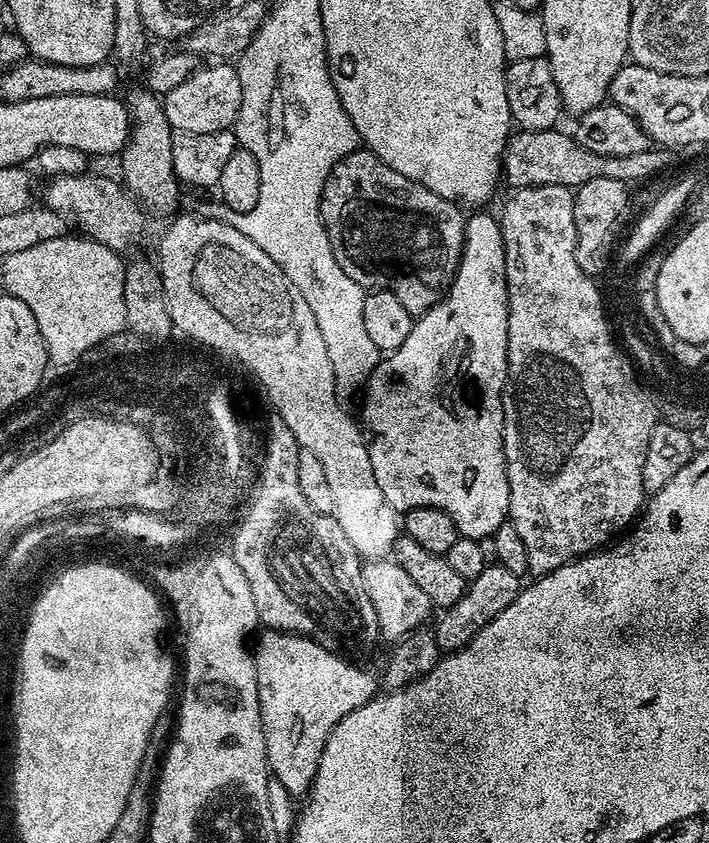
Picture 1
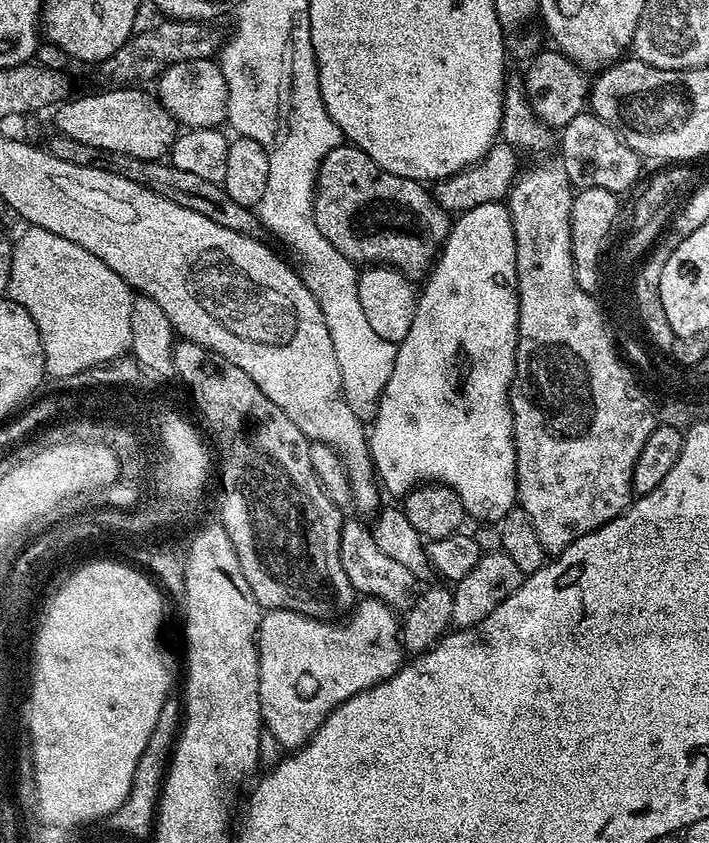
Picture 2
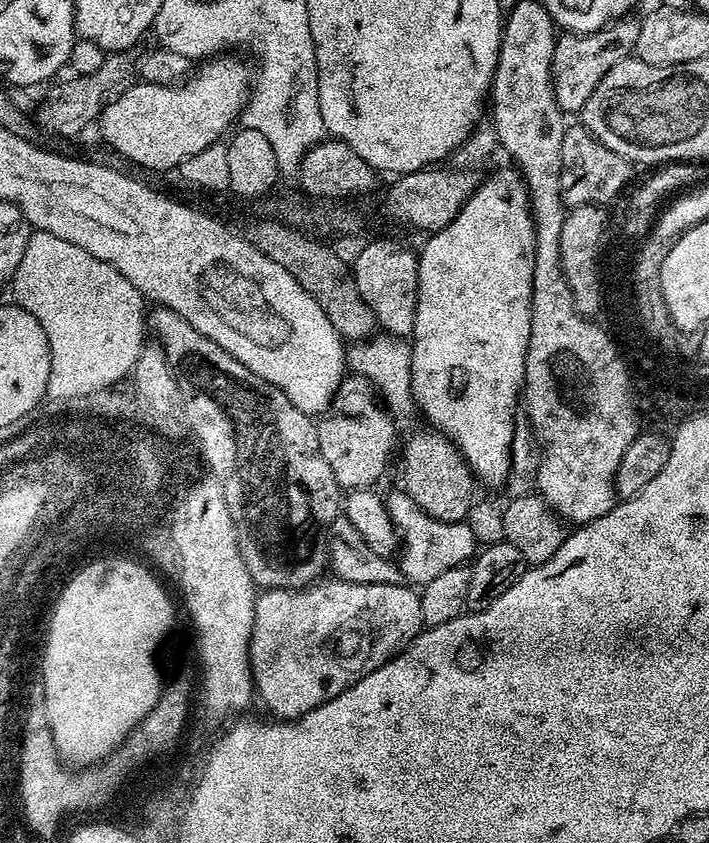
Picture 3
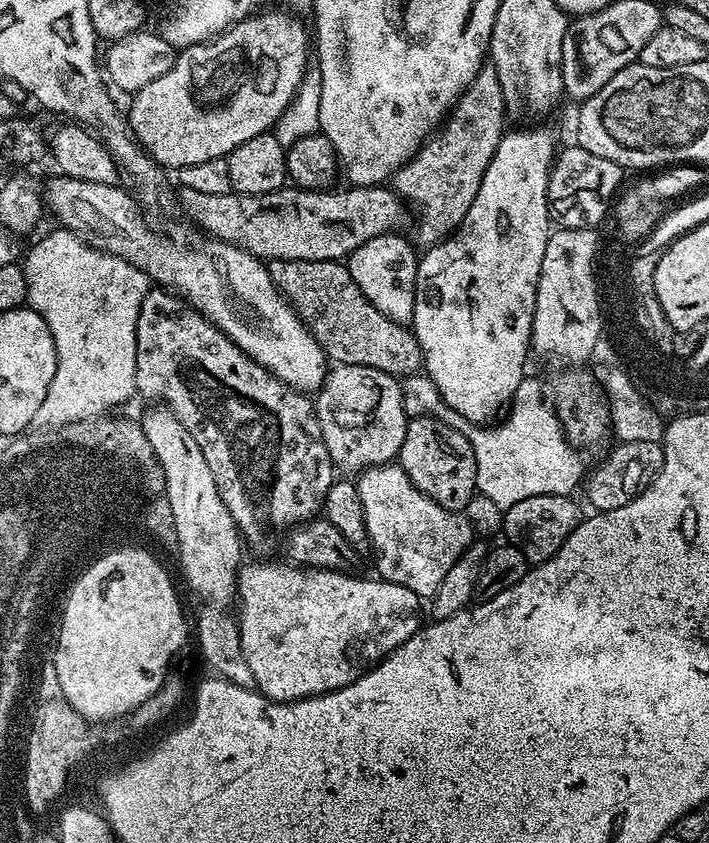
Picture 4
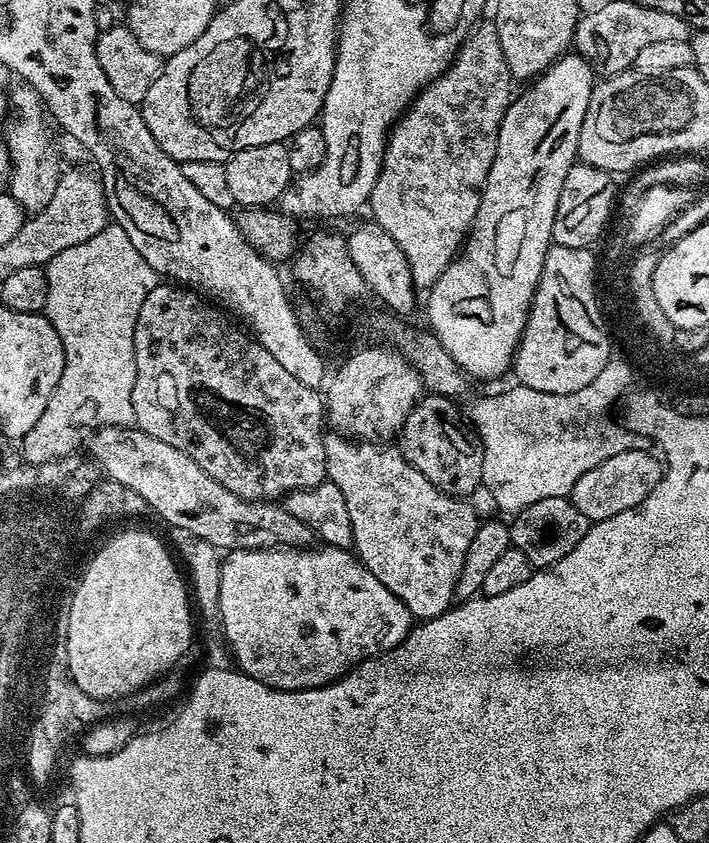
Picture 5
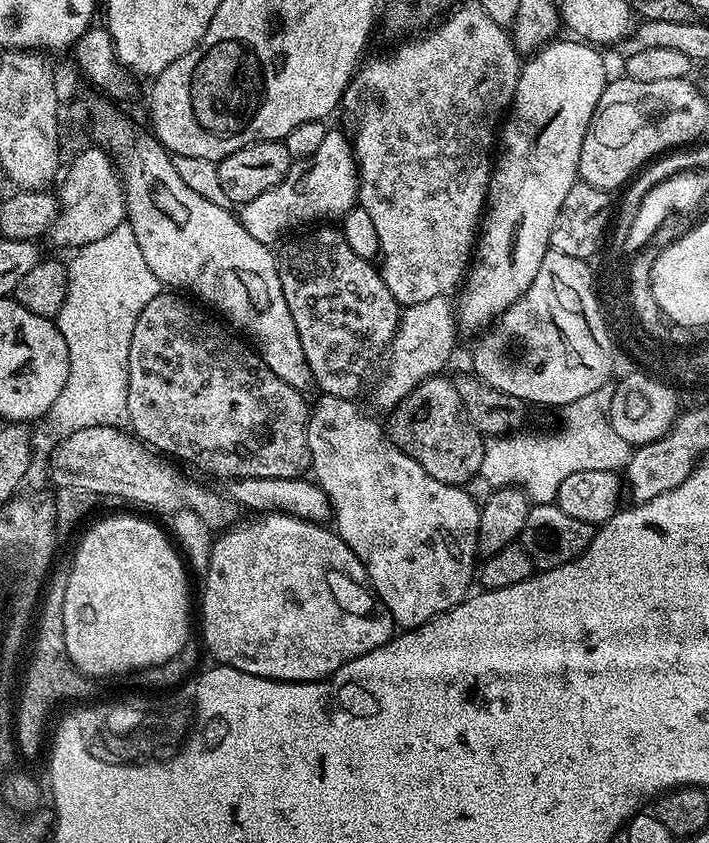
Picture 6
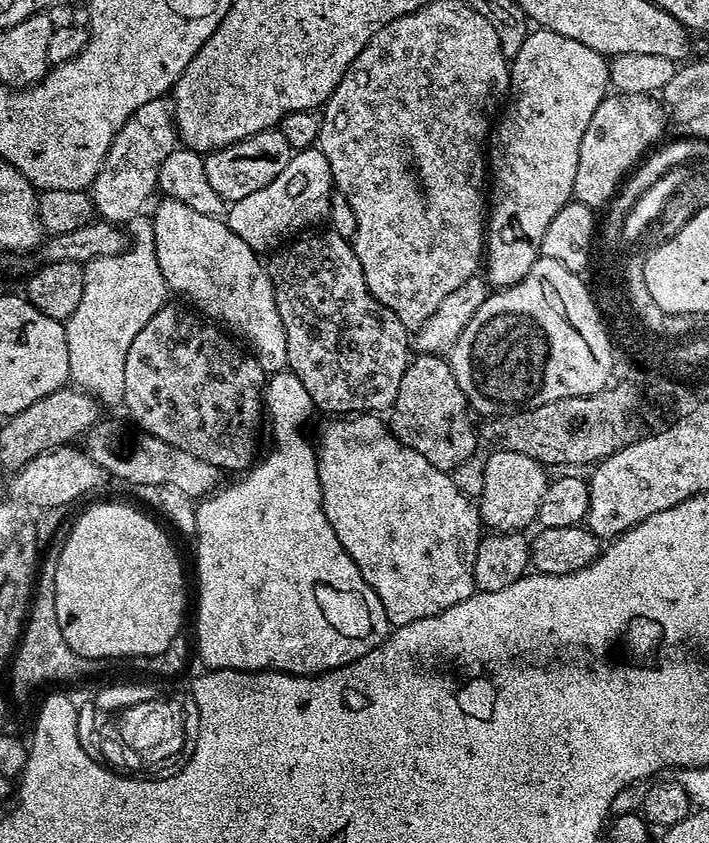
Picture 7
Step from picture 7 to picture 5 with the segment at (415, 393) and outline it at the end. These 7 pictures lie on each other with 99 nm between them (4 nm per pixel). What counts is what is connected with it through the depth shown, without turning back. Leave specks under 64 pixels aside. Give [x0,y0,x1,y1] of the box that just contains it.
[398,395,484,498]

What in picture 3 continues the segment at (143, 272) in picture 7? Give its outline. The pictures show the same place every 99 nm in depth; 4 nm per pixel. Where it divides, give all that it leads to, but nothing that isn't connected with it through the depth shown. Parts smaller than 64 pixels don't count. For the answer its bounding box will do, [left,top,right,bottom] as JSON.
[10,230,146,390]

